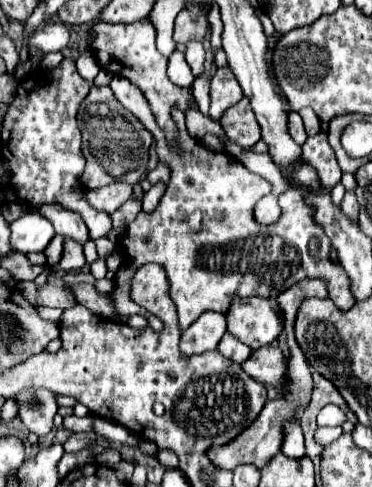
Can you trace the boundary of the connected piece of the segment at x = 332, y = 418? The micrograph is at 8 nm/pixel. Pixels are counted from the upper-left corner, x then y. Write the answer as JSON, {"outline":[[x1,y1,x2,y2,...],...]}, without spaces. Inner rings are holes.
{"outline":[[334,404,325,406,317,416,317,425,319,427,341,426,345,421,347,421,345,413]]}

